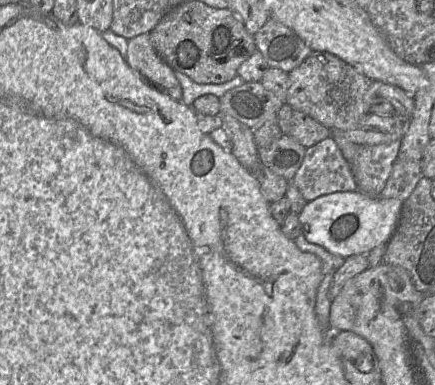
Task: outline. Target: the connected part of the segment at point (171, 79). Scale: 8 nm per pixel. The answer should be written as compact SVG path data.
M149 34L128 39L126 62L158 90L168 94L175 101L182 100L182 88L174 70L157 54Z

